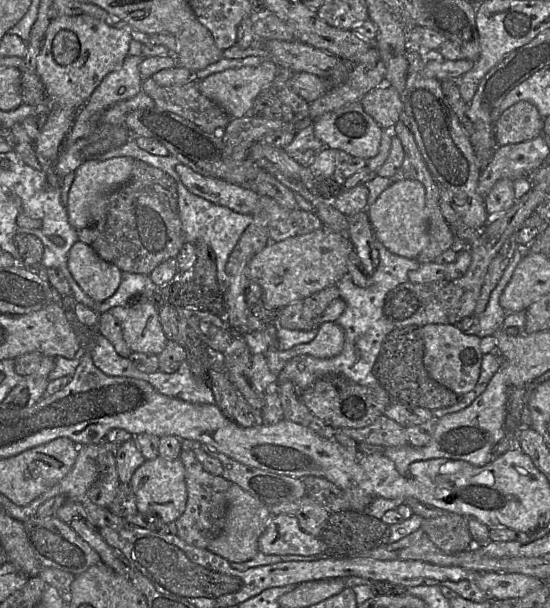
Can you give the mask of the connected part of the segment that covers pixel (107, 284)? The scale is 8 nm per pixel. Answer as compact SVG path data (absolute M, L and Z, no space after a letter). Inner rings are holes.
M77 241L69 251L68 268L84 293L97 302L110 298L121 282L122 271L114 264L103 260L92 247L81 241Z

